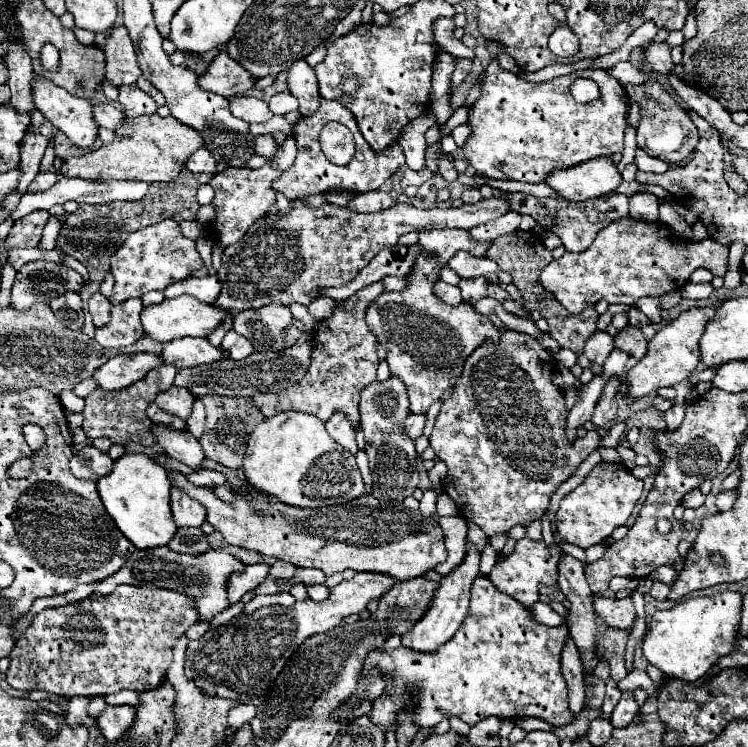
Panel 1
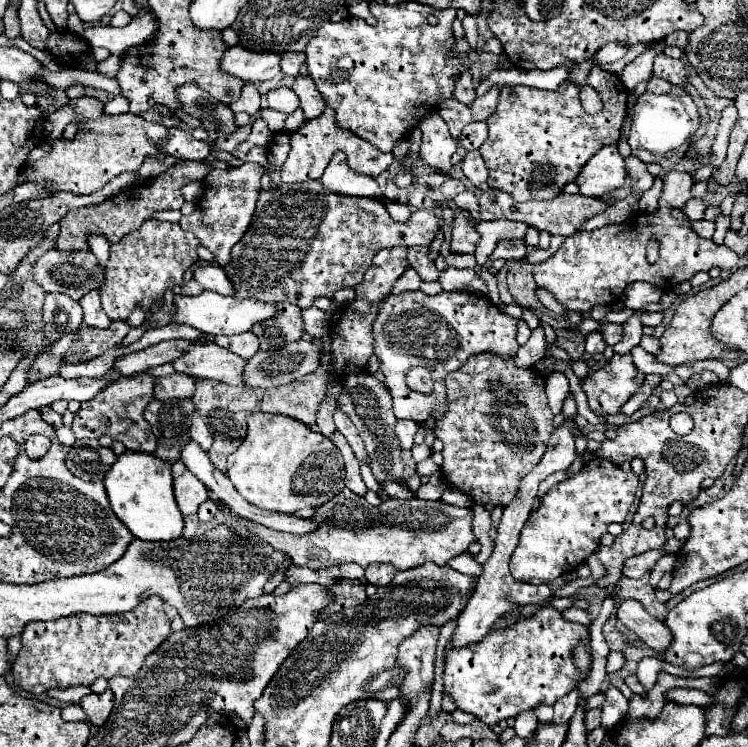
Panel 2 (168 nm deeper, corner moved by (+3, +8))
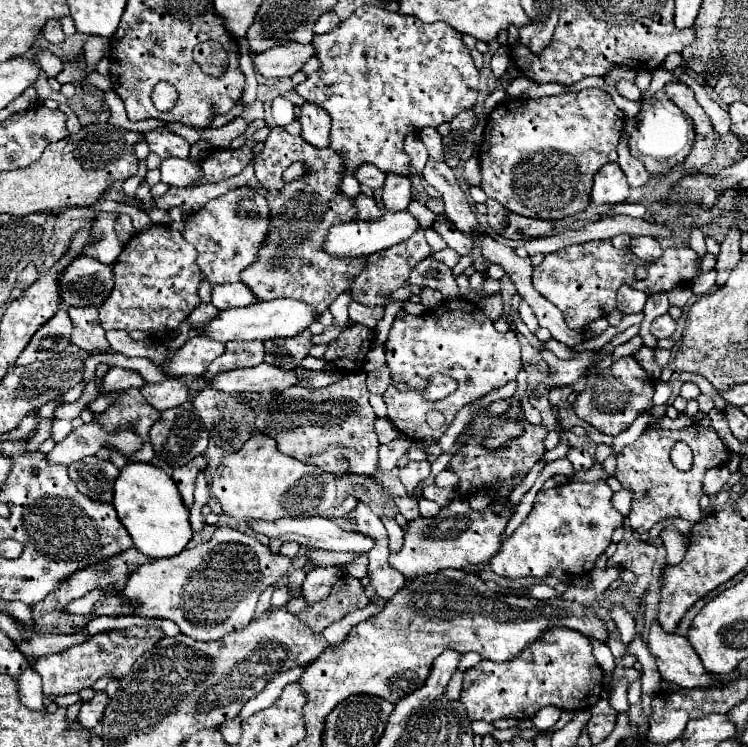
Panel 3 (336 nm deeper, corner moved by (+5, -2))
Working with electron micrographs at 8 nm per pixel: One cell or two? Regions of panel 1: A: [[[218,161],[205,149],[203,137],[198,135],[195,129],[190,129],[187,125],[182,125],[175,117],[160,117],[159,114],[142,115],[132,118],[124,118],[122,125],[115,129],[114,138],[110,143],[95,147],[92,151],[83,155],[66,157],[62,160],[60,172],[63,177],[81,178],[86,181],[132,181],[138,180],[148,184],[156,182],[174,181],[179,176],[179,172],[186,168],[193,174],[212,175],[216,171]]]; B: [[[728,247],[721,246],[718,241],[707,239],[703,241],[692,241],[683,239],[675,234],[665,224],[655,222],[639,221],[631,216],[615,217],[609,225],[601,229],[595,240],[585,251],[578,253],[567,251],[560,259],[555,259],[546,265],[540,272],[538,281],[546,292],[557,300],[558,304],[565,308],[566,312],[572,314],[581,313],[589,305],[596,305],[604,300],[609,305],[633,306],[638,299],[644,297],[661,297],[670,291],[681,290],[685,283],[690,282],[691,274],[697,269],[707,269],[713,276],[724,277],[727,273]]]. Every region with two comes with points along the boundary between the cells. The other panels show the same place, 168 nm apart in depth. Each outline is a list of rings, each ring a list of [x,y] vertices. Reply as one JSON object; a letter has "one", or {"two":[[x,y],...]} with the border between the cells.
{"A":{"two":[[203,146],[196,148],[184,160],[185,167]]},"B":"one"}

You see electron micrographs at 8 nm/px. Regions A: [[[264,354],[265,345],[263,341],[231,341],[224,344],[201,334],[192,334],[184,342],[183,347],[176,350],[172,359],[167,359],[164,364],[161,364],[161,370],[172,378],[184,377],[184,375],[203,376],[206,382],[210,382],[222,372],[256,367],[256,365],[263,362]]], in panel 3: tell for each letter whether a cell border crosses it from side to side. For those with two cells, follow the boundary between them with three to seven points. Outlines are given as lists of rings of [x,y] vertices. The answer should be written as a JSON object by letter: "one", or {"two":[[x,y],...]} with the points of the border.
{"A":{"two":[[225,344],[223,353],[205,369],[202,373],[203,375]]}}

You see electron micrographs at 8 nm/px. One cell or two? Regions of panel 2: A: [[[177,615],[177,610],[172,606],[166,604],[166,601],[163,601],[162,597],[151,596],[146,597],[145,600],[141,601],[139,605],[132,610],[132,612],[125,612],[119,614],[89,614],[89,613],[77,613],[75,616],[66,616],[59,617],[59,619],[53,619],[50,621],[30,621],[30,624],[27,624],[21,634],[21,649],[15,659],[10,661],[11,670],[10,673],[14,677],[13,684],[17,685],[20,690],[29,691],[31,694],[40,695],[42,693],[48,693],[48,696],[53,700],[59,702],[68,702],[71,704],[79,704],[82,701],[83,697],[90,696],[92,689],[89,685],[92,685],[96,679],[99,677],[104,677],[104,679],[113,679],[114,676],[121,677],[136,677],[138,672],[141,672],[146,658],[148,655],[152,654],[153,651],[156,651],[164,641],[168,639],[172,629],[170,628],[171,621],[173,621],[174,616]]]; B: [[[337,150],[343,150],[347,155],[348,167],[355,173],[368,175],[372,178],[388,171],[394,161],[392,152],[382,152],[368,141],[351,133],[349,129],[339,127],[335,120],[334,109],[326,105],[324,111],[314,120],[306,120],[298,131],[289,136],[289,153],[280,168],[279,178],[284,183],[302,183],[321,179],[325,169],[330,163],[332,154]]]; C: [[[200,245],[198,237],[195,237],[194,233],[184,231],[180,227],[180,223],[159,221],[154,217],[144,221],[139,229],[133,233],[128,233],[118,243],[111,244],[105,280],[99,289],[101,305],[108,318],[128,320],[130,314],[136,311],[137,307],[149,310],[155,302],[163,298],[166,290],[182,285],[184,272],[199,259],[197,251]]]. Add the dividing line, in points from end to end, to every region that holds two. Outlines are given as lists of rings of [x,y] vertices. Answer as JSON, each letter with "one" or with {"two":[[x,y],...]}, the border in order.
{"A":{"two":[[88,686],[76,685],[63,689],[55,687],[47,692]]},"B":"one","C":"one"}

